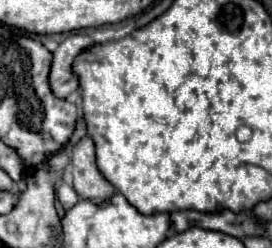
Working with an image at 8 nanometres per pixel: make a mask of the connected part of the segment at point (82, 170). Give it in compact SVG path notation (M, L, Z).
M83 137L73 151L73 187L79 197L101 203L115 195L115 187L101 175L95 163L95 145L91 137Z

